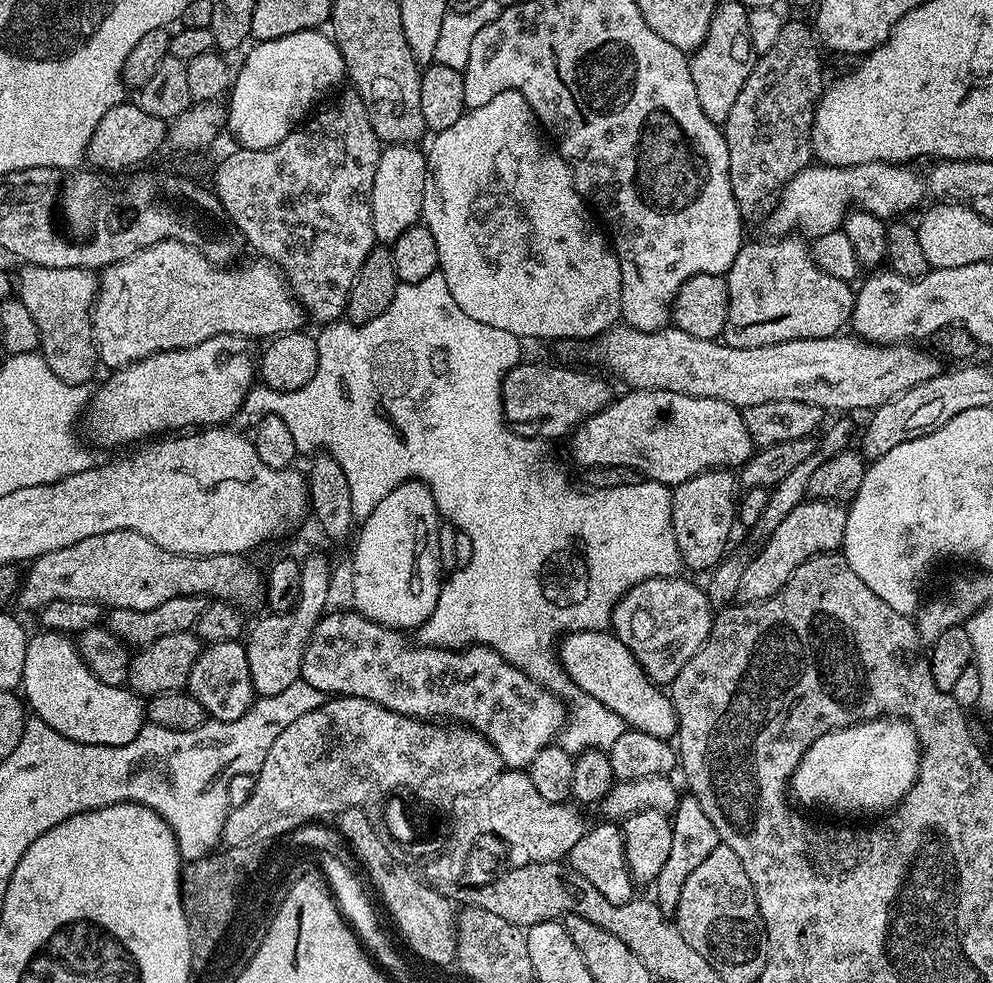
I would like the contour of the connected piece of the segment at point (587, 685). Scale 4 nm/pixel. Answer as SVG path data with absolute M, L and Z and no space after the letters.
M611 631L567 633L559 641L558 659L564 673L580 689L590 694L590 698L598 698L602 706L623 718L629 729L654 734L663 740L677 735L676 708L669 693L645 674L644 667L637 662L635 654Z

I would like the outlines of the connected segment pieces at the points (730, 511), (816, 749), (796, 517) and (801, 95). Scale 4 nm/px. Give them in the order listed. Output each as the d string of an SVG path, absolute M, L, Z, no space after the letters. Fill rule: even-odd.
M709 468L672 488L672 529L685 569L704 573L715 569L729 551L728 539L737 524L738 480L729 469Z
M889 714L877 716L874 720L861 720L848 728L836 728L833 732L819 736L792 771L790 792L804 804L821 804L824 808L837 808L840 812L865 812L866 815L875 817L885 810L895 808L915 786L919 773L920 737L907 720Z
M808 498L803 504L794 506L794 510L790 510L790 514L786 514L786 518L782 518L782 522L778 522L776 529L765 539L768 541L765 542L764 549L748 560L746 570L742 570L742 582L738 582L737 597L746 604L762 602L778 594L778 590L786 586L790 574L794 574L802 562L812 556L832 554L843 549L847 517L847 507L834 500Z
M791 19L785 22L774 46L755 57L750 78L723 122L730 154L730 190L745 217L767 213L774 197L813 163L812 123L822 95L816 48L818 40L809 25Z

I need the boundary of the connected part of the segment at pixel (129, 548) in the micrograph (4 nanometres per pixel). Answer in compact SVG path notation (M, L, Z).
M114 530L106 534L94 534L94 538L82 538L82 542L74 542L74 546L42 554L37 560L31 561L27 565L28 573L23 573L18 594L20 592L21 606L32 614L39 613L40 609L55 600L93 600L95 604L109 609L154 610L154 606L162 606L162 602L170 602L170 598L175 596L205 596L244 606L262 588L261 573L256 573L255 566L244 560L247 559L243 555L176 556L162 550L162 546L150 542L150 538L142 534L130 530Z

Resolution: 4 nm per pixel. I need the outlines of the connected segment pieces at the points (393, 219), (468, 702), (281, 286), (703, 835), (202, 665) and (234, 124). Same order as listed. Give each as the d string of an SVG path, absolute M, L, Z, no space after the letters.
M389 144L378 158L378 170L374 170L374 190L372 191L372 221L377 241L397 240L410 226L414 226L424 210L424 191L428 185L428 158L419 147L410 144Z
M355 610L331 612L316 621L316 629L308 637L300 667L300 679L314 686L314 690L325 694L360 696L363 700L414 720L436 722L439 716L445 716L448 720L469 724L473 733L483 736L495 746L501 765L508 770L527 769L534 756L553 743L566 716L566 708L560 697L541 684L530 683L527 674L506 662L506 658L492 648L484 644L464 646L459 650L448 646L412 648L403 631L382 626Z
M163 240L157 244L151 244L149 248L142 249L136 253L134 262L126 260L126 266L118 266L120 270L110 270L110 274L103 271L99 273L100 293L102 294L102 306L104 312L100 308L100 320L98 320L98 335L94 337L96 345L96 353L101 365L104 364L108 370L119 370L137 363L142 359L150 358L156 352L173 352L179 348L192 348L192 336L204 336L210 334L212 330L260 330L260 338L271 338L272 330L276 330L278 336L278 328L280 324L294 324L296 322L296 312L294 312L294 302L296 293L288 287L288 282L284 278L284 273L276 267L275 264L264 258L256 258L249 264L244 264L241 268L228 268L232 266L221 266L219 263L213 262L208 257L203 256L196 248L191 248L188 244L183 244L177 240Z
M681 795L670 819L672 821L670 854L666 857L666 862L662 862L662 870L658 870L658 878L654 882L654 889L656 888L654 901L662 914L672 918L675 917L676 907L682 898L682 886L686 886L686 878L690 878L695 868L702 866L702 862L710 858L710 850L714 850L721 842L718 830L714 830L714 822L710 822L706 810L702 810L702 802L698 802L694 795Z
M239 640L207 645L190 672L186 691L203 706L211 719L234 722L242 718L257 699L254 682L250 678L247 647Z
M307 28L282 38L259 41L252 47L247 49L244 65L234 72L226 103L226 128L232 131L240 148L266 150L278 146L282 138L295 132L301 121L317 107L315 104L340 79L343 81L346 73L335 40L324 30Z

